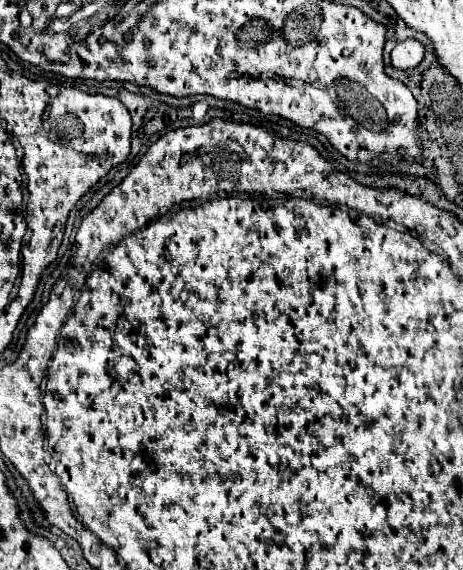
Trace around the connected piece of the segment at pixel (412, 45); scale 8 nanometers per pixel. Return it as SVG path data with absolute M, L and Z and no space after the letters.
M406 39L392 51L392 65L396 69L412 69L424 59L424 45L418 39Z

